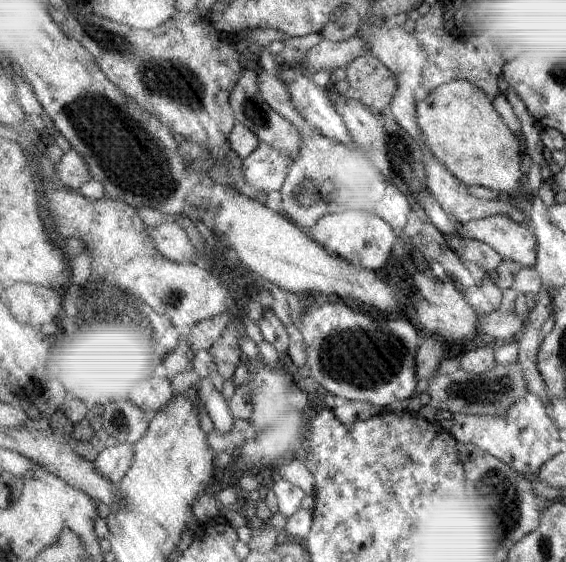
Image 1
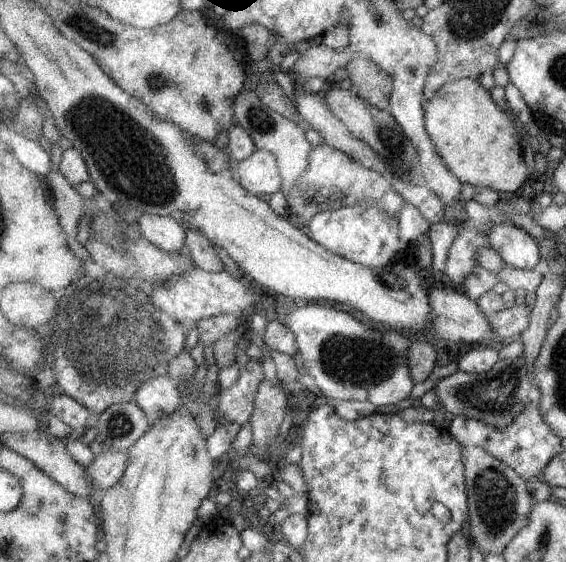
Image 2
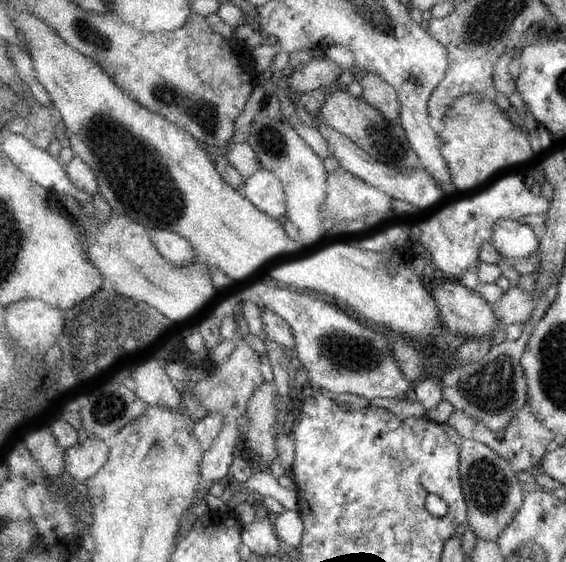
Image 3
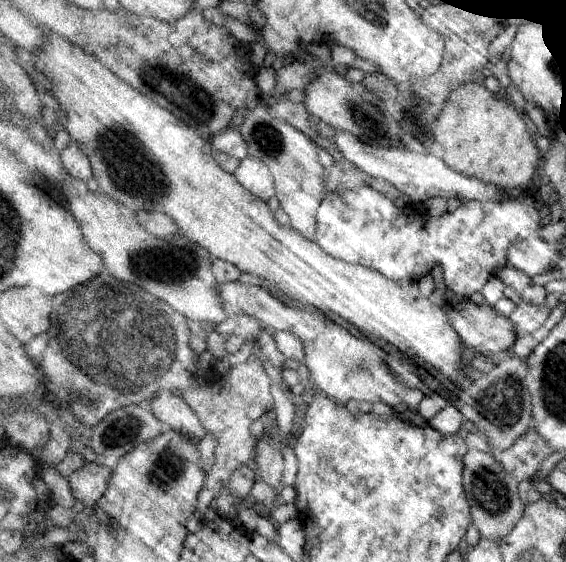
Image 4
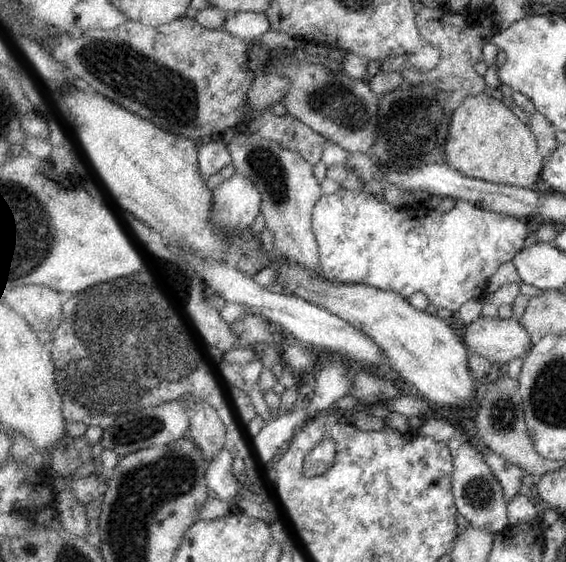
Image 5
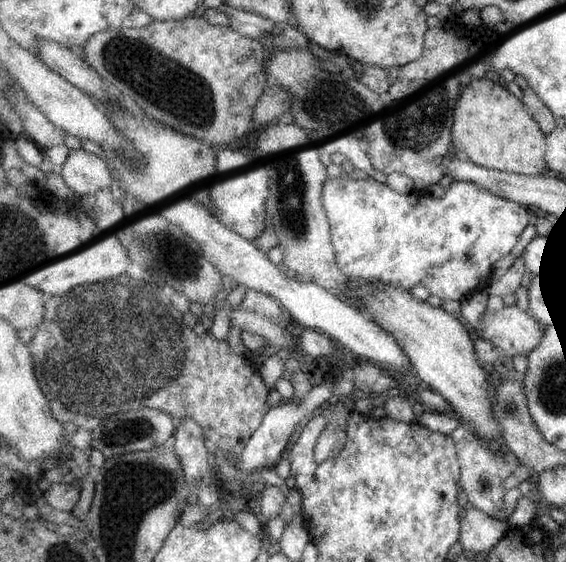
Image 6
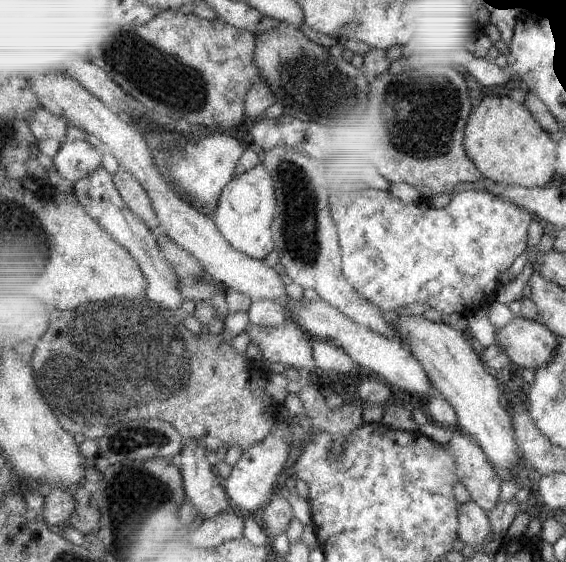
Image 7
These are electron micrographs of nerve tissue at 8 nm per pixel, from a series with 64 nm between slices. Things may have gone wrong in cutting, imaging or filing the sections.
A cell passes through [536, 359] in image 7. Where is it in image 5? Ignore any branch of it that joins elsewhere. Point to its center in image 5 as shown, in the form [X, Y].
[504, 340]

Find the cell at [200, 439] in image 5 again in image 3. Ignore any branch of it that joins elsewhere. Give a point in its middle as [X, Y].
[153, 386]

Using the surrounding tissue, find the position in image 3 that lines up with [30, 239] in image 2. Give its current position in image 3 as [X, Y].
[37, 251]

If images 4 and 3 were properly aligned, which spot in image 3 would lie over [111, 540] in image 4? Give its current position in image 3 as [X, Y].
[103, 525]

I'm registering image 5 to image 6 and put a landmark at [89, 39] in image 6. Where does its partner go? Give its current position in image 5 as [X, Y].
[68, 42]

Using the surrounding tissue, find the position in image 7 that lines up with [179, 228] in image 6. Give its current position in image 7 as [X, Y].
[188, 247]

